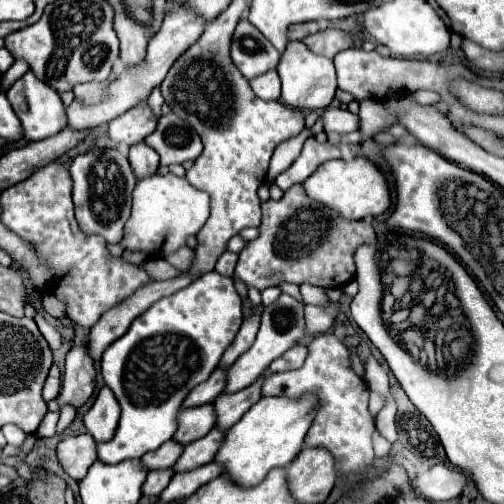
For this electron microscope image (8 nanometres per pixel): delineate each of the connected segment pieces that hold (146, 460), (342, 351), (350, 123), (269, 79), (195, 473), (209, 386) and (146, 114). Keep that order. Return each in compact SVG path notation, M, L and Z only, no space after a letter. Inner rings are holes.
M167 441L163 447L159 447L157 451L151 451L151 453L145 453L145 457L141 457L141 465L147 469L147 471L155 471L155 469L167 469L171 467L179 455L183 451L183 445L175 443L175 441Z
M331 333L325 335L317 335L313 339L313 343L309 345L309 355L305 359L305 365L297 371L281 371L281 373L271 373L265 377L263 387L261 387L261 395L265 397L287 397L287 399L299 399L303 395L315 395L317 397L317 413L315 419L305 435L305 443L303 447L323 447L327 449L333 459L335 459L335 471L341 477L349 477L349 475L367 475L375 463L375 455L373 455L373 443L371 437L375 433L375 421L367 409L367 399L369 399L369 387L367 383L353 373L351 365L349 365L349 349L335 339Z
M341 107L325 109L323 121L325 121L325 131L337 131L341 135L357 131L357 125L359 125L359 117Z
M267 71L265 75L251 79L249 83L255 95L261 97L263 101L273 101L273 99L279 99L281 95L281 81L279 81L277 71Z
M207 463L203 467L197 467L189 473L179 473L171 479L171 483L167 485L167 489L159 495L161 503L171 503L171 501L181 501L187 499L189 495L193 495L199 487L203 487L205 483L213 481L215 477L221 475L221 467L215 463Z
M215 369L207 381L203 381L191 389L191 393L183 401L183 409L213 403L215 397L223 391L223 385L225 385L225 369Z
M139 103L109 123L109 137L115 143L135 145L141 143L155 129L157 129L155 113L147 103Z

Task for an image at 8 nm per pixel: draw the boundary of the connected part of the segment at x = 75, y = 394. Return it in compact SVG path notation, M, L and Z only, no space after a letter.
M73 347L65 359L61 391L57 395L59 407L73 405L79 409L95 389L95 367L87 357L85 347Z

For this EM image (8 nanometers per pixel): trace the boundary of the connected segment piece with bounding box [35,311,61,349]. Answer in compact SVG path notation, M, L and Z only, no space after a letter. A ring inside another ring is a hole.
M37 311L37 315L35 315L35 323L37 323L37 327L39 327L41 335L47 339L49 347L51 347L51 349L57 349L57 347L61 345L61 337L59 337L59 333L55 331L55 327L51 327L39 311Z

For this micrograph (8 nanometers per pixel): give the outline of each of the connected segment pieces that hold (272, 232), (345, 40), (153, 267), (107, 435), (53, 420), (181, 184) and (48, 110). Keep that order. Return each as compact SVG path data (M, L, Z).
M293 185L279 201L265 201L259 237L239 253L233 277L247 287L267 289L281 283L311 283L325 289L343 287L355 277L355 249L375 243L375 231L365 221L345 221L331 209L317 205L303 193L303 185Z
M325 29L325 31L319 31L311 37L305 37L303 43L309 45L311 51L333 59L339 51L351 47L351 35L347 35L339 29Z
M147 259L143 265L141 265L153 279L157 281L165 281L165 279L173 279L173 277L179 277L181 271L175 269L173 265L169 265L165 259Z
M107 385L101 387L93 407L85 413L83 423L87 427L87 431L93 435L93 439L97 443L101 441L109 441L117 429L117 421L119 421L119 403L115 399L115 395L111 393L111 389L107 389Z
M48 412L40 423L35 434L37 437L52 437L56 434L59 412Z
M171 173L145 177L133 191L133 209L125 225L125 237L121 245L125 249L137 249L145 253L159 253L165 257L173 253L189 235L195 235L209 217L209 195L191 187L185 179Z
M27 71L21 79L17 79L9 91L7 91L7 99L13 107L13 111L17 113L17 117L23 123L23 135L29 141L39 141L45 137L51 137L55 133L59 133L61 129L65 129L65 107L63 101L59 97L59 93L55 93L55 89L51 89L47 83L39 81L35 77L35 73Z

